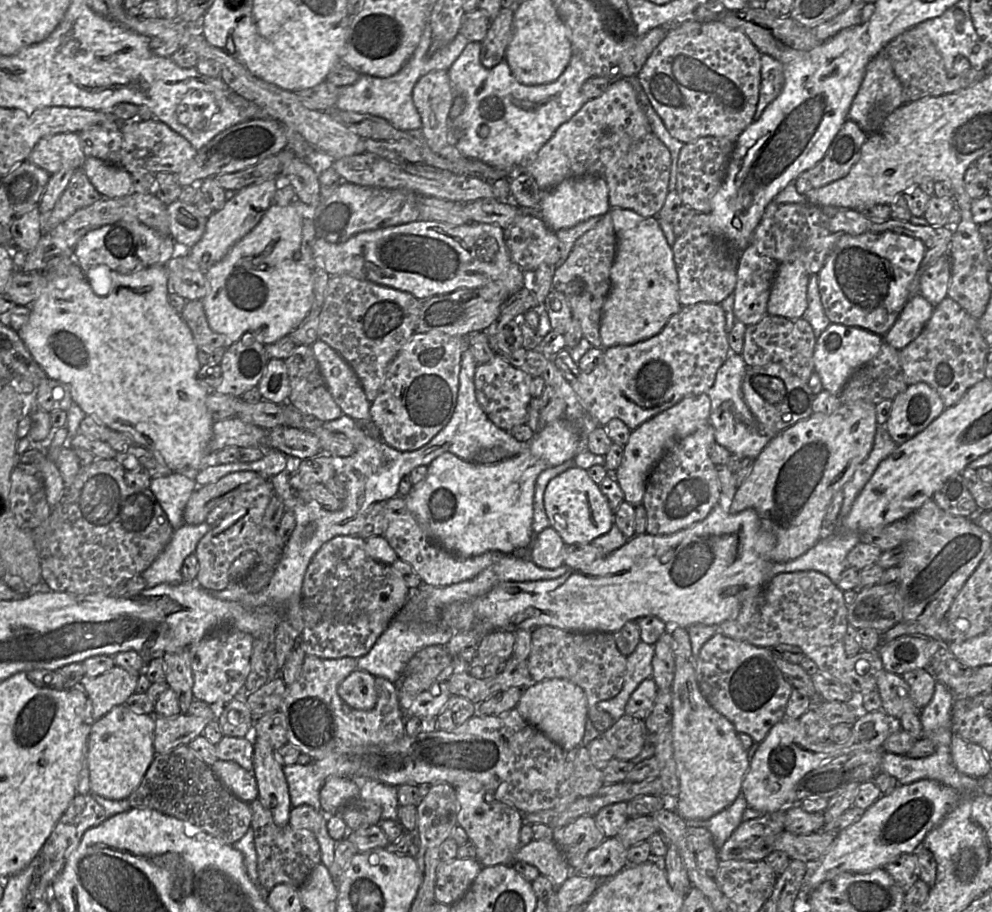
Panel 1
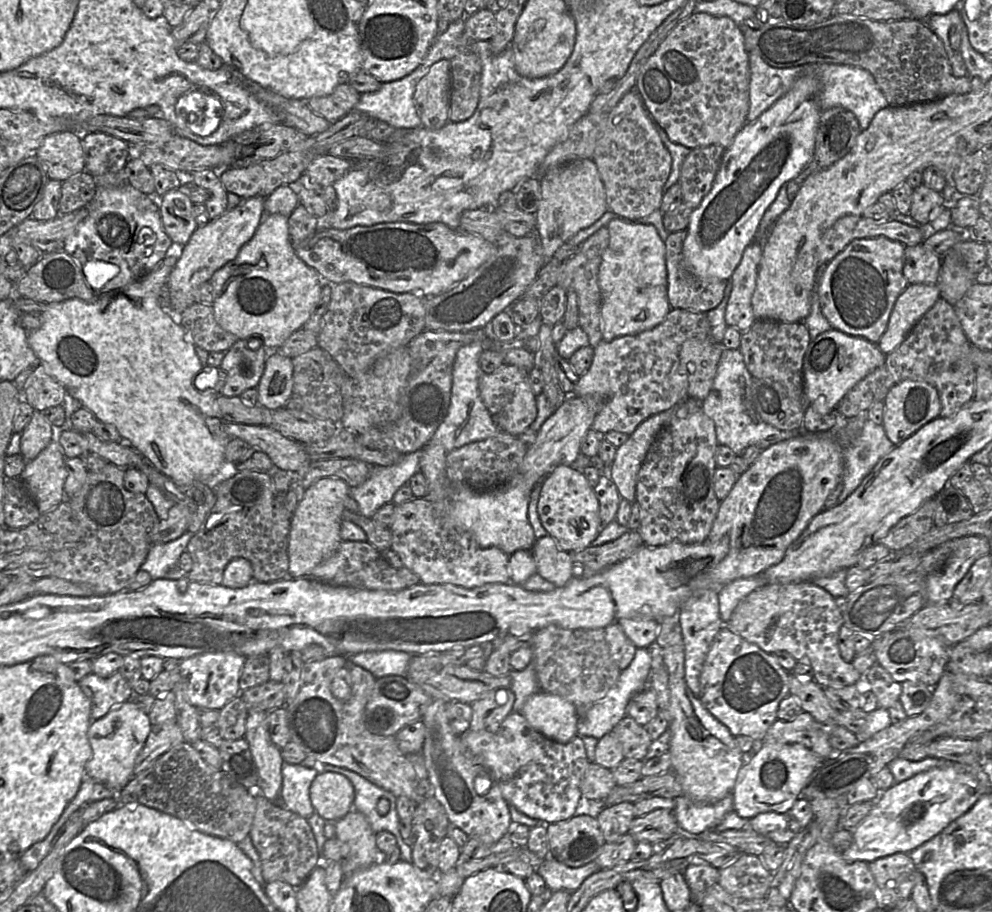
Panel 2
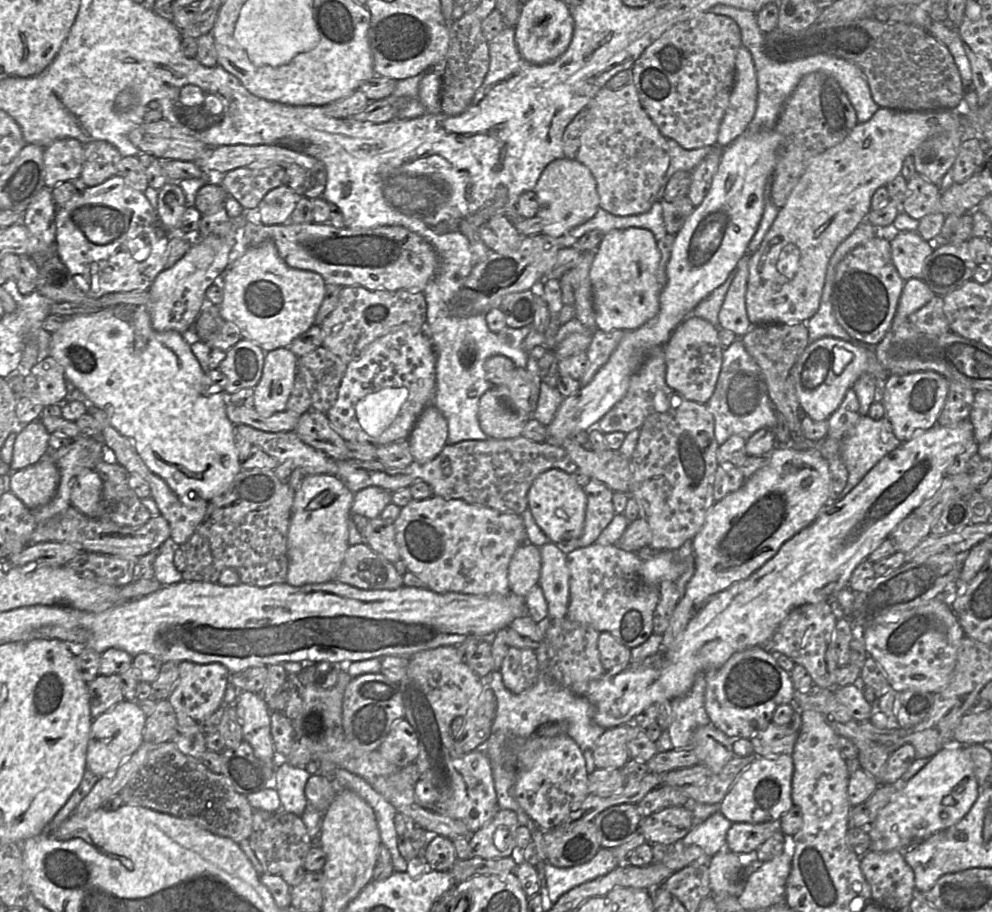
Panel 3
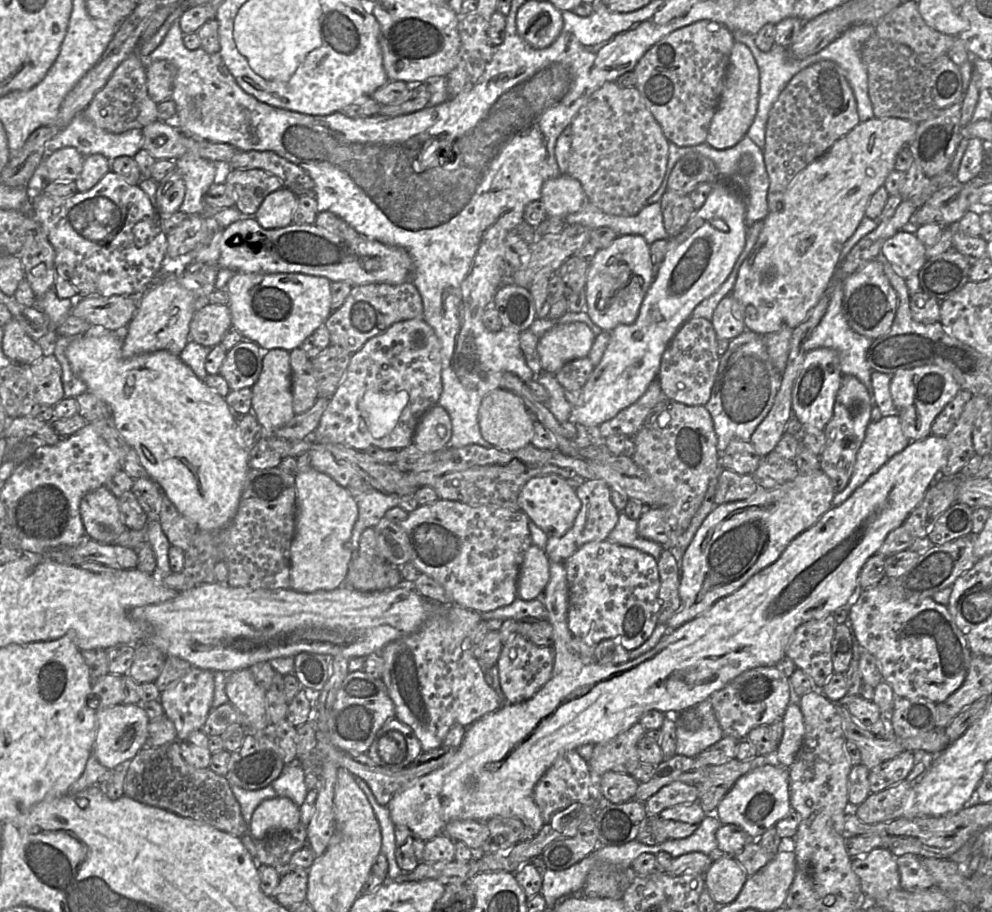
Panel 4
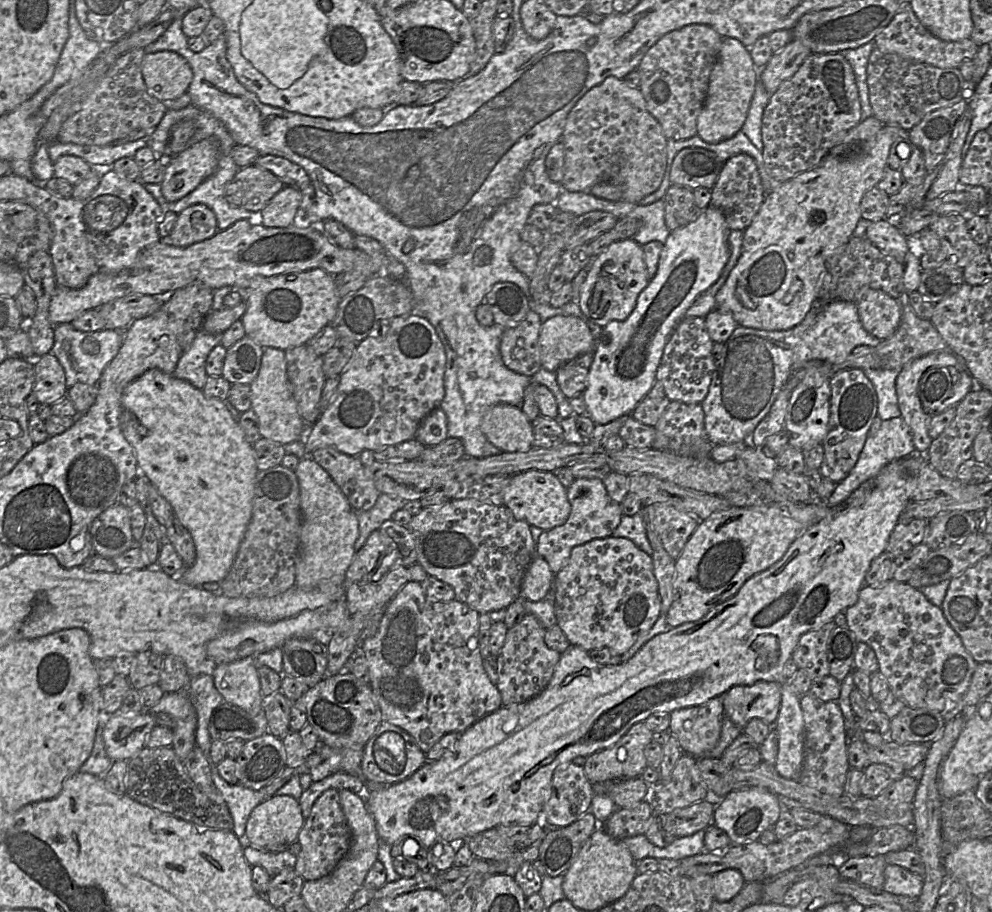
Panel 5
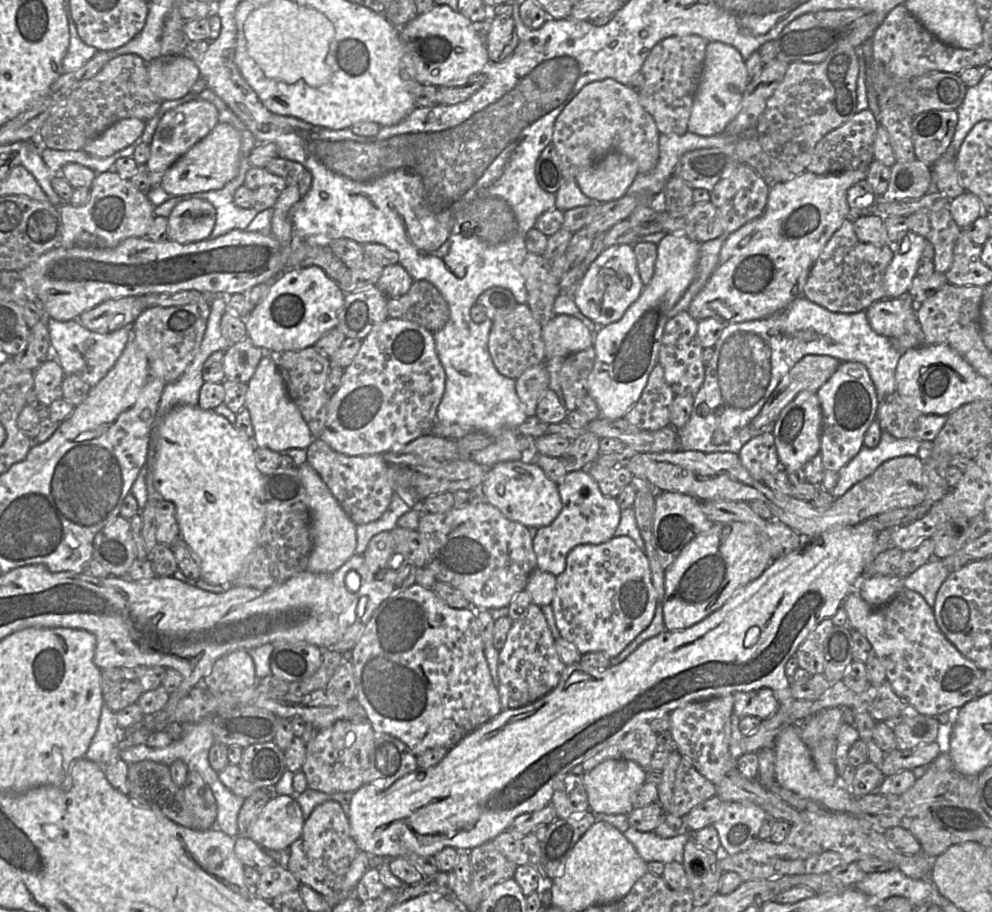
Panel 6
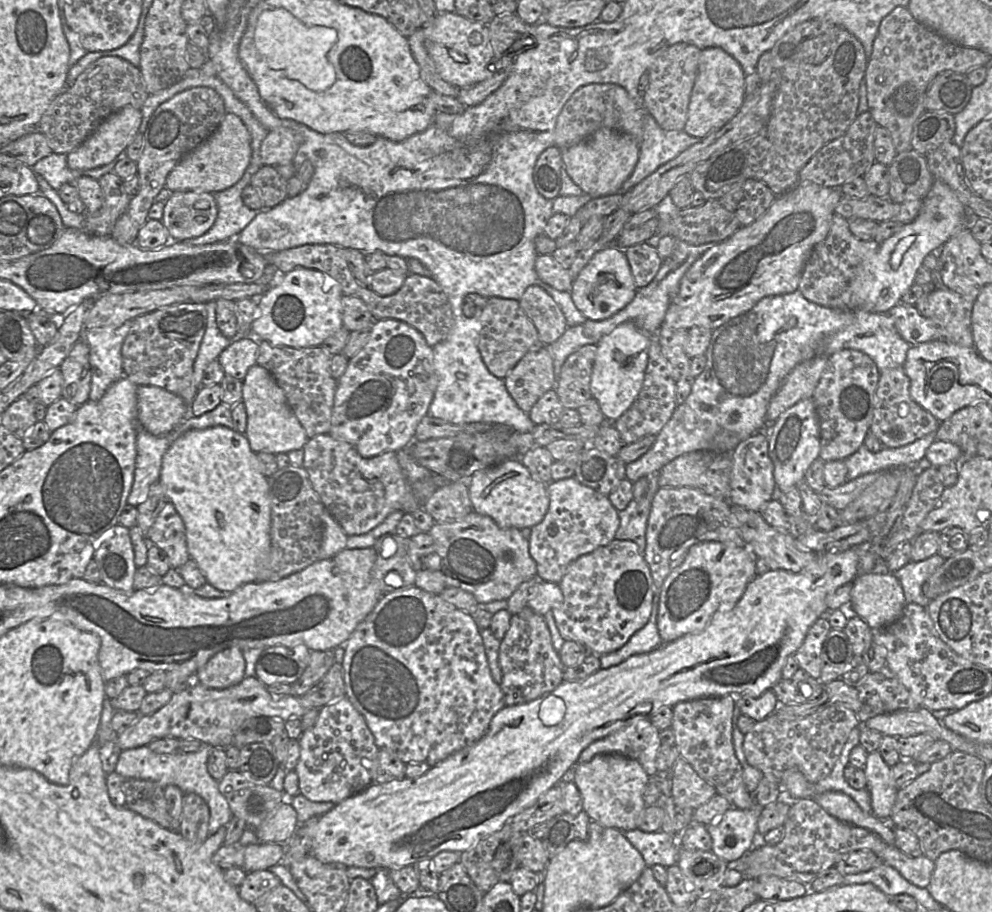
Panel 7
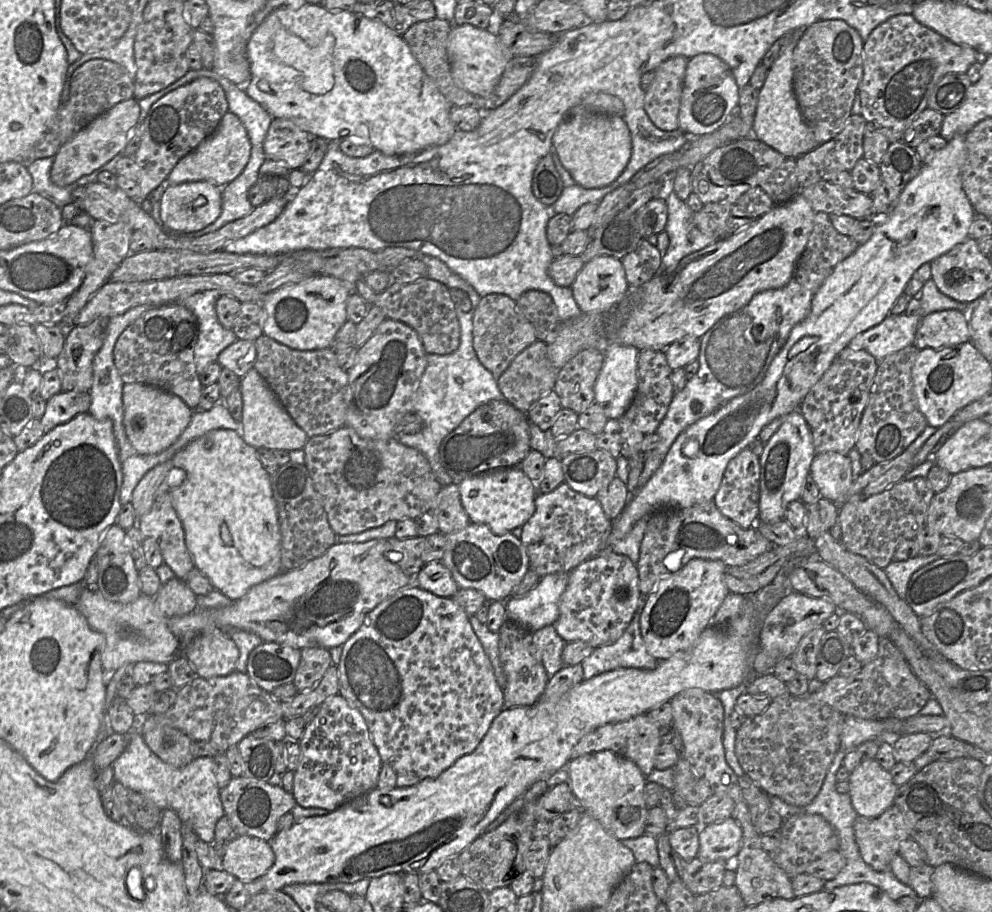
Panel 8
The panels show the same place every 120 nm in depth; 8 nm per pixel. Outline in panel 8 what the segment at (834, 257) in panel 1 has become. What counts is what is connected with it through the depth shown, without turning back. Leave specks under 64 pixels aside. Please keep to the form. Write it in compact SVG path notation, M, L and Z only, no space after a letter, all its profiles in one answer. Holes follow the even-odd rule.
M944 310L931 313L922 319L914 345L919 350L941 349L956 347L965 342L971 342L967 314L958 310Z

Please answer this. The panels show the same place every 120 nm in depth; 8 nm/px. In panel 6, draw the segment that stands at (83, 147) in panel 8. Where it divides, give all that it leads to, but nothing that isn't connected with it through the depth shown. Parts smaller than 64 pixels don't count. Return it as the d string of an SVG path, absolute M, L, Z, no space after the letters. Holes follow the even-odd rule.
M125 118L114 123L82 150L96 158L106 158L139 140L145 122L137 118Z

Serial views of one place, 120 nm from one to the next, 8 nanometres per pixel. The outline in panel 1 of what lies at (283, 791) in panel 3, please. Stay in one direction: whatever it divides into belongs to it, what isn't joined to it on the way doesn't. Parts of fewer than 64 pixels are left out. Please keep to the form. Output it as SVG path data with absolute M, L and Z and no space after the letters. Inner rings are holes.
M312 763L283 765L283 772L287 780L292 807L309 805L317 811L321 810L320 790L326 778L321 778L315 772L314 765Z

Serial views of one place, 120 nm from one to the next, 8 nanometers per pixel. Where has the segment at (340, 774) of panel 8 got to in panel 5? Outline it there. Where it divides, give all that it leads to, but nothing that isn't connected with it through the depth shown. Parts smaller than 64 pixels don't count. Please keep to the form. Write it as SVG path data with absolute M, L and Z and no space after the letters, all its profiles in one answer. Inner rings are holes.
M320 743L313 752L318 753L321 757L321 763L310 770L313 782L321 781L338 772L348 773L361 779L360 769L363 751L336 749Z

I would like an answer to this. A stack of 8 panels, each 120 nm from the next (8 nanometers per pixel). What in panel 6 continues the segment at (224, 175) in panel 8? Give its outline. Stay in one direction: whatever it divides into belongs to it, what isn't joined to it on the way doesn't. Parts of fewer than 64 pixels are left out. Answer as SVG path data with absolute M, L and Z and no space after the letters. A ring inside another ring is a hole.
M218 123L206 137L194 144L166 171L161 187L170 196L222 189L238 174L240 147L240 133L230 124Z

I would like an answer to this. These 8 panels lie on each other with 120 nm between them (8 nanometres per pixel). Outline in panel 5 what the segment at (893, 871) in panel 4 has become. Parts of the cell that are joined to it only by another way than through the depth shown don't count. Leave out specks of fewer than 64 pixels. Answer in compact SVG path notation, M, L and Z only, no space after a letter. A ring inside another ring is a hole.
M885 855L849 857L838 868L840 876L848 880L882 889L884 884Z

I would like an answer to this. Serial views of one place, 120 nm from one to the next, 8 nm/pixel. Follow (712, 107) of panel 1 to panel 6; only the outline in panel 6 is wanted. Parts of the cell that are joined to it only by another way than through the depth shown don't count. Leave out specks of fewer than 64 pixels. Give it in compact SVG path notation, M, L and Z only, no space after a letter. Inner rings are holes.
M693 34L671 36L658 42L644 61L641 72L645 78L645 84L639 92L639 98L643 108L654 119L660 133L683 135L688 131L688 122L703 71L703 63L708 43L709 41L703 37Z

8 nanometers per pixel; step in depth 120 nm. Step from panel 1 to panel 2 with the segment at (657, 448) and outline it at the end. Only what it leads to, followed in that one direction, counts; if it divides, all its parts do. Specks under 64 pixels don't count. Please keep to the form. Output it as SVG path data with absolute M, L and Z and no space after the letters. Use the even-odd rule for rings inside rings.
M673 408L649 417L617 448L615 458L607 470L622 499L635 502L639 470L658 433L669 423Z

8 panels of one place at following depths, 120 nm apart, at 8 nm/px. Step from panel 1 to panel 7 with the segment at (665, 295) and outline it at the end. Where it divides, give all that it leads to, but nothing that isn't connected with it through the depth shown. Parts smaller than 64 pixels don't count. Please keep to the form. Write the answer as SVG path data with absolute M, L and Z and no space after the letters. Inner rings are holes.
M616 245L596 253L582 269L571 288L576 308L589 320L605 320L626 307L635 297L635 285L625 250Z

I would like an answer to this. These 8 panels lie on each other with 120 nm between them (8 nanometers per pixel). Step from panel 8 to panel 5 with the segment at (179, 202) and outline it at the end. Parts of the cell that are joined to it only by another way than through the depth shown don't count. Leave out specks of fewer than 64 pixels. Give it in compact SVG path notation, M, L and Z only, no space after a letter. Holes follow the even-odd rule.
M195 204L177 215L167 241L176 247L188 247L213 237L217 232L213 211L204 204Z

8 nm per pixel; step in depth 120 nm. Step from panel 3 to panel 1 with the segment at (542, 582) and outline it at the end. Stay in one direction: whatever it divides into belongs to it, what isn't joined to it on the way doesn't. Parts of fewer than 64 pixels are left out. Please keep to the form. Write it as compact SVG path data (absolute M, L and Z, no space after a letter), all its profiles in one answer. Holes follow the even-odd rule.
M548 527L535 536L529 549L529 557L541 568L556 569L564 565L565 546L558 532Z

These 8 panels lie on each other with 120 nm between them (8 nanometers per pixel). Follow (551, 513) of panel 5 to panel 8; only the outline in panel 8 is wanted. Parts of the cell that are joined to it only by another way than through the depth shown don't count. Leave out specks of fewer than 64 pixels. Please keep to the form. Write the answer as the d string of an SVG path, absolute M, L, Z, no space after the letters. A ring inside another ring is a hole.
M519 466L469 477L458 484L461 503L470 521L486 524L496 535L522 527L535 512L536 483Z

